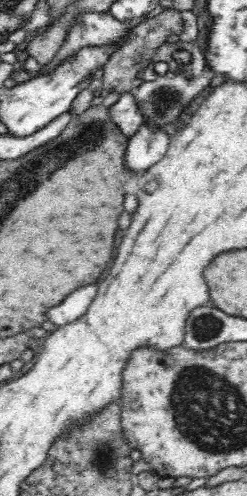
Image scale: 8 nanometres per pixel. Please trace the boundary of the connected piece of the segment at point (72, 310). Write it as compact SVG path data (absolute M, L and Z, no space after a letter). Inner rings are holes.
M90 284L90 286L84 286L84 288L76 290L76 292L72 292L62 304L48 310L45 318L58 327L68 326L70 322L80 318L88 310L90 302L96 296L96 290L98 290L96 284Z

